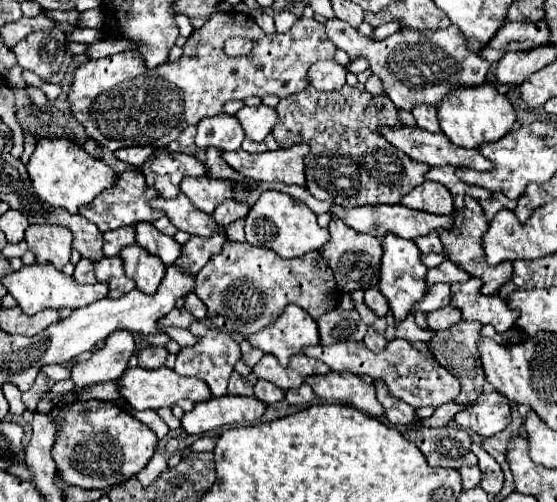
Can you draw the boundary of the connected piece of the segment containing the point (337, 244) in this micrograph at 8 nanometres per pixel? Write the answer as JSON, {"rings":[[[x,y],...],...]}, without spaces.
{"rings":[[[333,218],[329,222],[331,240],[321,248],[321,256],[331,266],[337,286],[343,292],[353,290],[367,290],[379,282],[379,270],[381,270],[381,242],[371,234],[359,234],[343,224],[341,218]]]}

